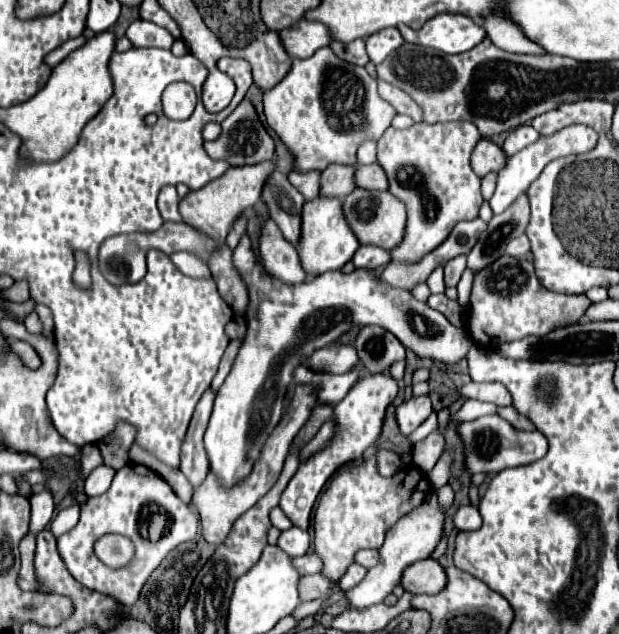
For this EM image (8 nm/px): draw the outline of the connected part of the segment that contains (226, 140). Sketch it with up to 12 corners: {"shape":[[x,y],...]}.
{"shape":[[243,99],[207,141],[213,159],[253,165],[273,159],[275,143]]}

